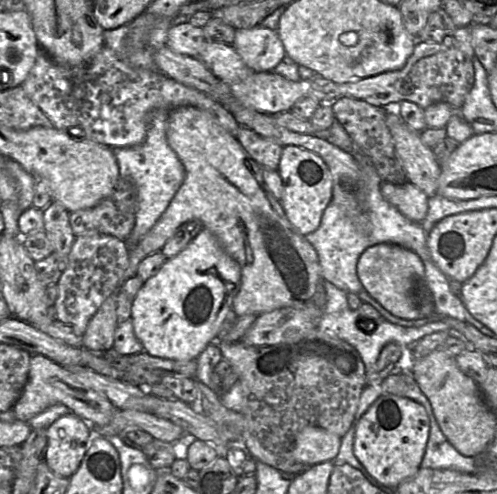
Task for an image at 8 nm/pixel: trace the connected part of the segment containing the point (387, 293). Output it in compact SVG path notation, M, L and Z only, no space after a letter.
M393 243L374 245L360 256L357 274L369 295L392 315L407 320L432 317L423 317L411 294L414 282L425 280L424 262L416 252Z

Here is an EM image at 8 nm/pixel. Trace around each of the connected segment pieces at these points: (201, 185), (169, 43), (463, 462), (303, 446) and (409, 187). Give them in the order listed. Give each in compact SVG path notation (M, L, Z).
M184 105L168 110L166 137L184 167L185 177L158 222L129 251L129 264L120 285L135 276L139 263L150 254L160 251L183 223L198 220L241 269L240 288L231 305L238 317L247 314L259 316L284 307L306 307L313 312L315 325L318 327L326 303L324 277L318 254L306 237L290 223L280 202L266 187L263 168L248 155L235 136L208 112L194 106Z
M184 22L180 24L172 25L167 32L166 46L173 52L191 56L193 58L199 58L201 51L203 51L209 41L215 41L208 39L202 27L192 25L190 22Z
M434 413L428 416L431 424L430 435L421 467L476 473L475 457L461 454L443 433Z
M309 426L296 437L293 457L303 464L316 465L325 461L333 461L338 455L342 438L327 430Z
M382 182L380 191L385 200L409 220L422 223L428 212L429 197L410 182L392 184Z

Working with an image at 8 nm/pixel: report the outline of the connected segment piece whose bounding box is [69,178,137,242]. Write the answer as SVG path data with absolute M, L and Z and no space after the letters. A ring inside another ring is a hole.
M120 180L113 193L96 206L70 212L75 236L106 234L125 242L136 221L137 199L134 186Z

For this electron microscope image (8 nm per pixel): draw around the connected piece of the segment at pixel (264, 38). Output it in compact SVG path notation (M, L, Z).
M260 25L236 29L232 46L243 62L256 72L273 72L286 55L277 31Z

